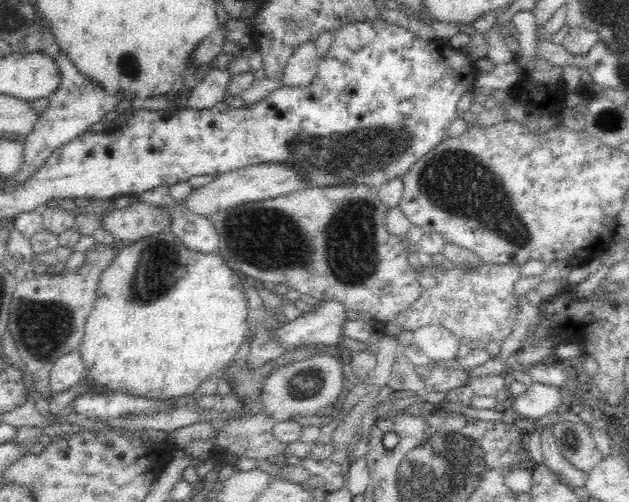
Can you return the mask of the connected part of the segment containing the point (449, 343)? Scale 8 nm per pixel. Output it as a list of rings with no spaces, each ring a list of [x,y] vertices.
[[[427,325],[427,327],[414,329],[412,341],[435,361],[455,359],[460,346],[458,337],[443,327],[437,327],[437,325]]]

